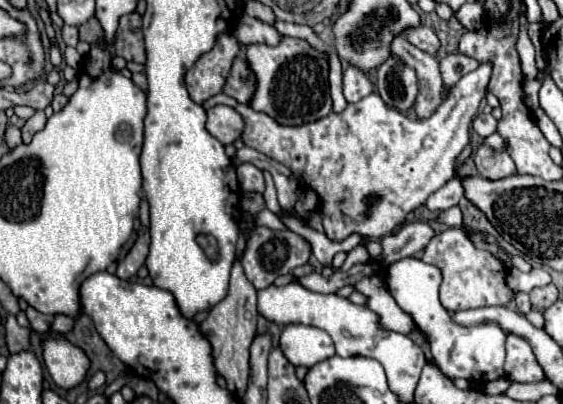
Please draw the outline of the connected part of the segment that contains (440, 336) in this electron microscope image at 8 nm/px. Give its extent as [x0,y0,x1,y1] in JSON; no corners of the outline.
[385,258,505,382]

